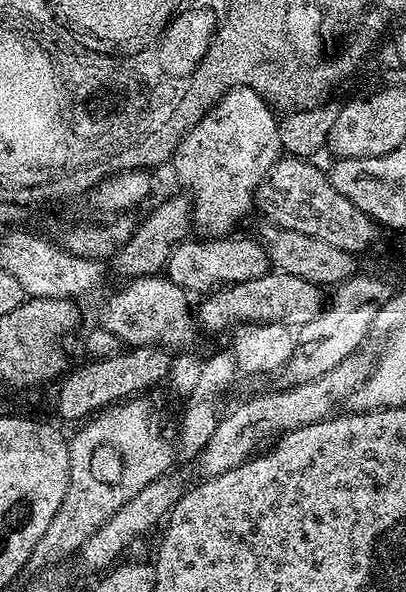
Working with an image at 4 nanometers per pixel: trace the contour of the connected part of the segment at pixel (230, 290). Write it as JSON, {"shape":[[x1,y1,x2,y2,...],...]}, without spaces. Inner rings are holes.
{"shape":[[267,271,264,276,253,280,220,286,211,294,205,295,198,312,198,324,208,332,231,330,237,324,287,324,299,326,310,322,326,307,321,285,311,284,292,274]]}

